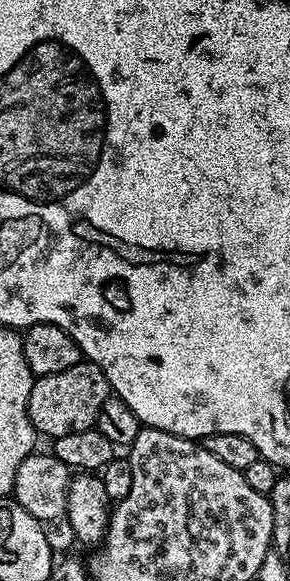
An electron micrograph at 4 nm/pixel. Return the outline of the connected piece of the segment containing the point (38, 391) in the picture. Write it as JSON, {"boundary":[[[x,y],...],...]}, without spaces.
{"boundary":[[[81,362],[77,366],[69,366],[69,370],[60,370],[58,374],[45,374],[38,377],[29,394],[27,413],[36,433],[43,435],[44,432],[48,438],[77,434],[81,430],[94,428],[97,410],[101,410],[101,402],[105,402],[105,398],[110,395],[112,395],[111,387],[103,371],[93,363]]]}

